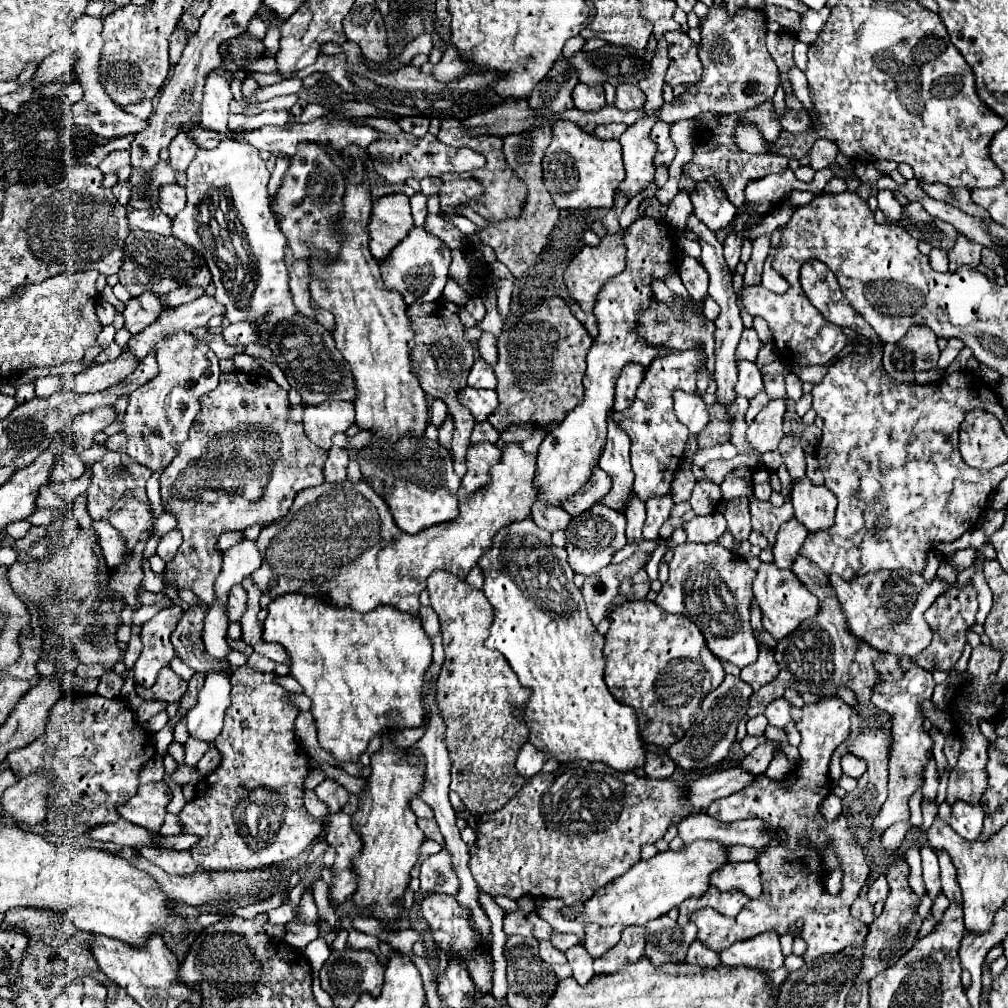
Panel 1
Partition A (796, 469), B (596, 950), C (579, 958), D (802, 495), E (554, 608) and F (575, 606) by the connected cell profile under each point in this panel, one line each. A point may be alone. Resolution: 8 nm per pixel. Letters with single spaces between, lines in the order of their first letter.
A
B
C
D
E F

